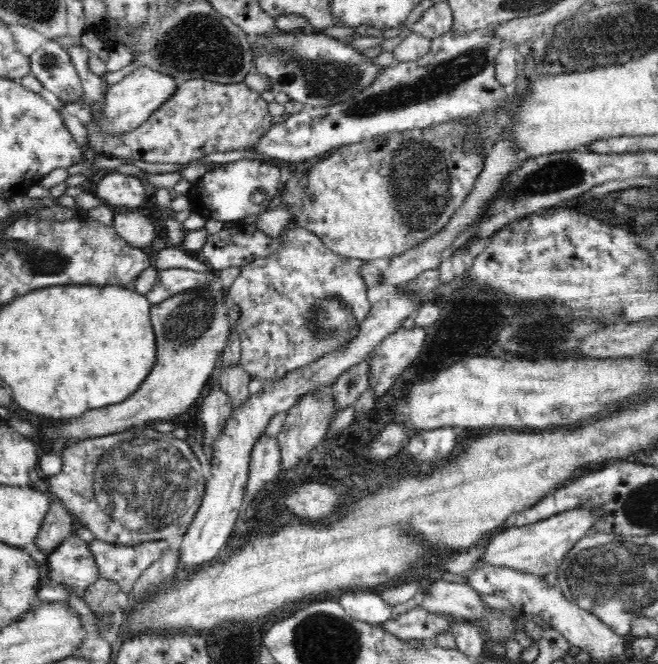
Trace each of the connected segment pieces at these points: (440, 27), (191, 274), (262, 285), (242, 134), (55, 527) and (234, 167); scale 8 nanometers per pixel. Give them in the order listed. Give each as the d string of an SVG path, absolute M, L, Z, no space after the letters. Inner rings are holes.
M448 1L434 3L416 20L409 23L410 32L426 38L436 38L451 30L454 15Z
M185 268L159 270L158 281L148 292L146 298L151 306L154 306L154 304L160 304L164 298L185 292L190 288L208 287L213 273L211 269L206 275Z
M292 224L280 236L281 248L265 256L246 260L241 274L229 288L230 302L240 307L236 328L241 339L240 366L250 378L265 384L283 379L287 372L302 368L320 356L344 348L358 334L360 324L368 316L371 306L366 297L368 288L360 277L360 267L366 263L358 259L346 259L329 250L314 232Z
M192 79L179 82L174 94L166 99L151 115L132 132L122 134L103 134L94 132L89 144L102 151L102 154L118 158L144 160L152 164L188 164L200 160L214 152L229 150L250 149L270 128L272 128L272 115L268 113L268 102L260 92L249 88L245 82L238 84L222 84L202 79Z
M57 498L52 500L35 544L40 552L46 555L52 554L66 538L73 534L76 519Z
M241 159L235 162L216 164L213 171L208 171L187 194L192 204L191 211L202 215L206 220L214 219L224 222L242 222L252 215L264 213L270 201L278 195L280 184L280 169L276 165L266 164L260 159ZM263 188L266 192L265 199L260 204L251 201L254 190Z

